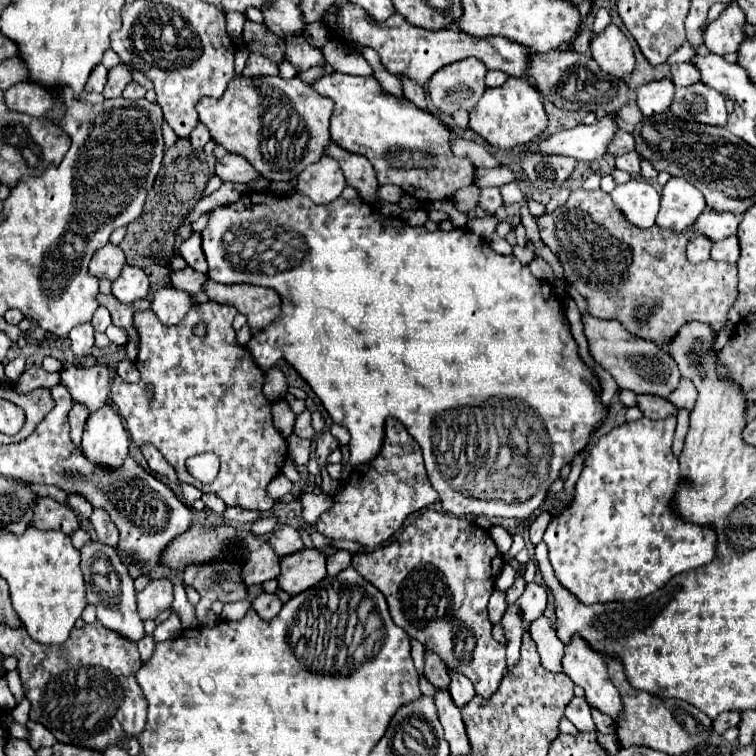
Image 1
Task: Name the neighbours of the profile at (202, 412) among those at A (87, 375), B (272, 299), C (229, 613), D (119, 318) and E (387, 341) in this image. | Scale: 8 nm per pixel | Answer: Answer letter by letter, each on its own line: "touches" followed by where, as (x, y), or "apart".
A: touches (109, 389)
B: touches (226, 304)
C: apart
D: touches (133, 314)
E: touches (254, 359)

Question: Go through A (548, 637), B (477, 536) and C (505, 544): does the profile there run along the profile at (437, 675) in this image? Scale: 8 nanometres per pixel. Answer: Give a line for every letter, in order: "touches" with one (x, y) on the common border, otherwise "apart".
A: apart
B: touches (439, 657)
C: apart

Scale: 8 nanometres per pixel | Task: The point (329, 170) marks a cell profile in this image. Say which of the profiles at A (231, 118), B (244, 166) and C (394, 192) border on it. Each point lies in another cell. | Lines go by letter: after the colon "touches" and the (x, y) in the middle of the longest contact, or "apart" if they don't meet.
A: touches (308, 166)
B: apart
C: apart

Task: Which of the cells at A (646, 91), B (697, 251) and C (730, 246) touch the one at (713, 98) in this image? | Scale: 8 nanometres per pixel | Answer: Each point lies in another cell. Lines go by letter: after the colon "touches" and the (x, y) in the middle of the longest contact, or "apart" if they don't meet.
A: touches (673, 98)
B: apart
C: apart

